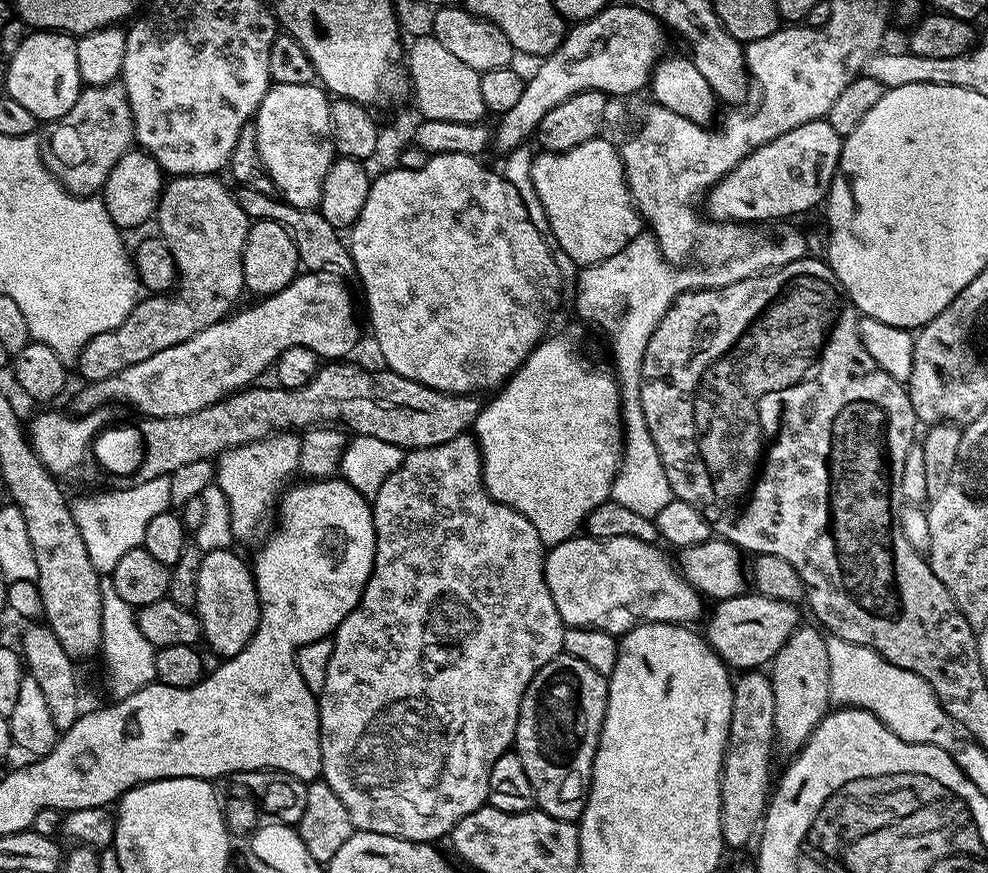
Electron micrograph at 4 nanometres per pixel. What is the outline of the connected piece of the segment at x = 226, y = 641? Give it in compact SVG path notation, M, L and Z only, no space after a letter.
M232 548L203 553L194 611L200 620L203 643L208 643L220 658L237 656L250 642L260 621L260 599L249 561L244 561Z

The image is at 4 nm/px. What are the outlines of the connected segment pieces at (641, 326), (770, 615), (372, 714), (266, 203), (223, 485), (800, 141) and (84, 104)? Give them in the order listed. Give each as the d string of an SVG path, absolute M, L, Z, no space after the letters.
M784 228L777 236L749 247L747 252L729 260L721 260L711 266L677 266L664 259L656 237L651 231L641 231L618 254L597 264L585 264L577 274L577 312L588 324L597 324L612 343L612 360L616 363L614 375L620 388L620 420L624 424L624 451L620 453L620 468L612 483L611 499L634 514L656 517L674 499L666 470L650 438L646 426L646 414L642 414L642 358L646 358L646 342L650 334L662 322L666 310L683 292L695 292L698 288L721 288L742 278L760 276L781 268L809 255L808 240L794 228Z
M759 594L721 600L713 608L716 609L708 620L706 631L708 645L725 664L736 670L756 670L767 665L778 654L778 650L782 650L786 638L790 638L790 634L794 634L794 630L802 624L801 609L797 605Z
M475 435L450 438L450 442L442 442L442 446L411 449L398 470L382 482L370 503L376 531L376 553L362 598L334 633L325 686L318 693L318 768L330 790L342 798L342 806L346 806L346 814L350 814L353 829L390 834L403 840L440 842L458 821L466 818L466 814L474 814L474 810L488 804L490 770L500 755L513 747L526 686L530 686L534 674L542 670L546 662L563 653L566 625L558 614L558 606L554 606L554 598L550 598L550 586L546 586L546 546L528 519L518 514L518 510L498 502L486 490L484 460L480 457Z
M237 187L234 192L237 202L247 214L249 221L269 220L278 222L290 234L290 238L296 244L300 255L301 265L307 271L318 272L329 278L344 278L344 275L353 271L352 256L348 253L345 237L326 218L322 218L319 210L311 208L295 208L284 203L276 196L258 194L258 190Z
M283 430L242 446L231 447L215 457L214 483L226 495L230 506L230 528L233 539L248 542L260 532L260 526L275 509L288 478L299 471L302 437L292 430Z
M827 118L806 122L802 126L794 126L794 130L786 130L786 134L778 134L778 138L758 146L758 150L742 158L742 162L738 162L738 166L734 166L730 174L726 174L706 193L702 208L707 219L713 222L784 220L787 216L800 216L803 212L810 211L815 204L823 205L838 170L843 145L843 139L834 131L834 126L830 126Z
M120 82L85 87L62 118L47 121L43 128L44 136L39 137L42 162L48 173L75 196L96 196L110 178L110 170L118 166L118 158L134 144L130 102Z

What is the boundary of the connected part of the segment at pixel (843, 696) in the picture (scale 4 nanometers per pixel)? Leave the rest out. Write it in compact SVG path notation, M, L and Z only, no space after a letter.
M829 635L826 654L830 658L831 703L845 708L859 708L874 714L894 735L911 744L941 746L940 724L949 723L932 688L918 674L886 662L874 650Z

